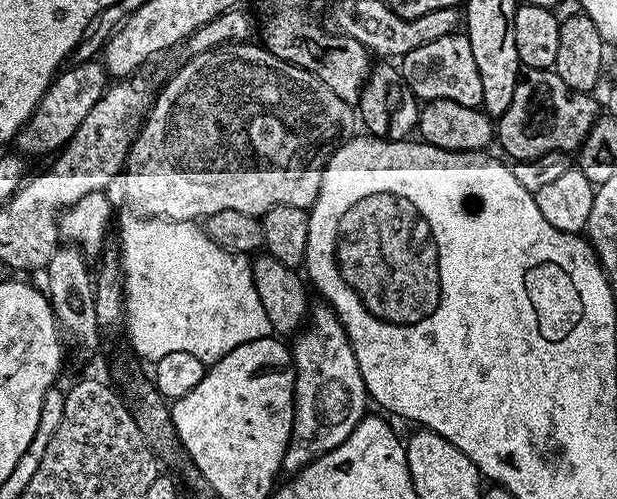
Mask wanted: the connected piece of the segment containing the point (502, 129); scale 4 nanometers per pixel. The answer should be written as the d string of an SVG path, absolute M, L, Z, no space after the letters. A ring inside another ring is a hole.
M529 69L518 78L515 97L495 123L495 139L510 160L543 157L543 153L573 153L599 117L599 103L592 94L573 91L553 69Z

